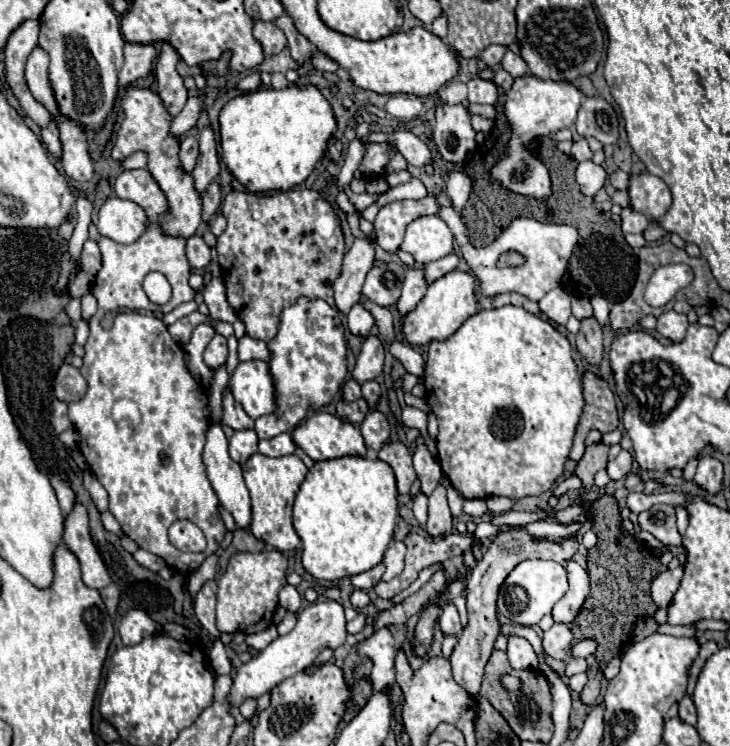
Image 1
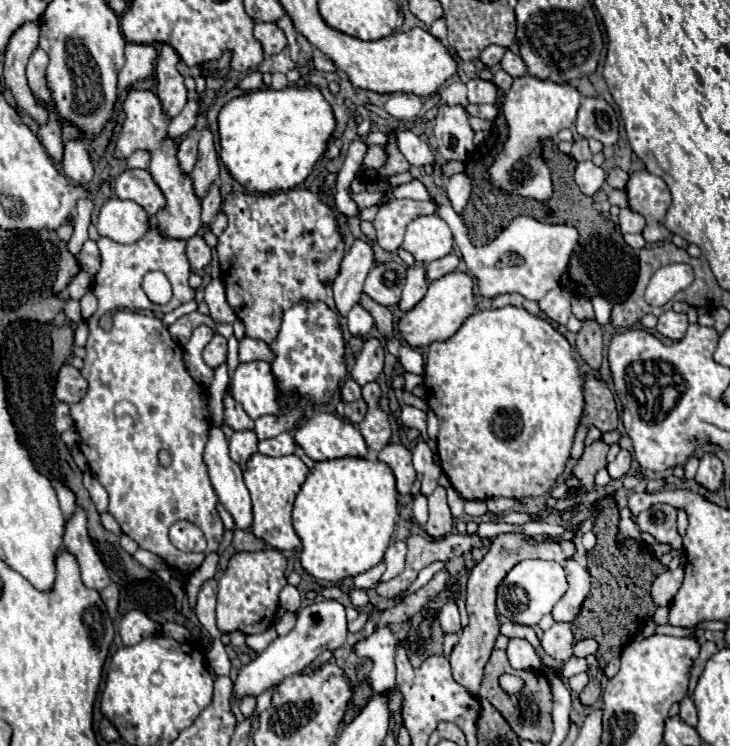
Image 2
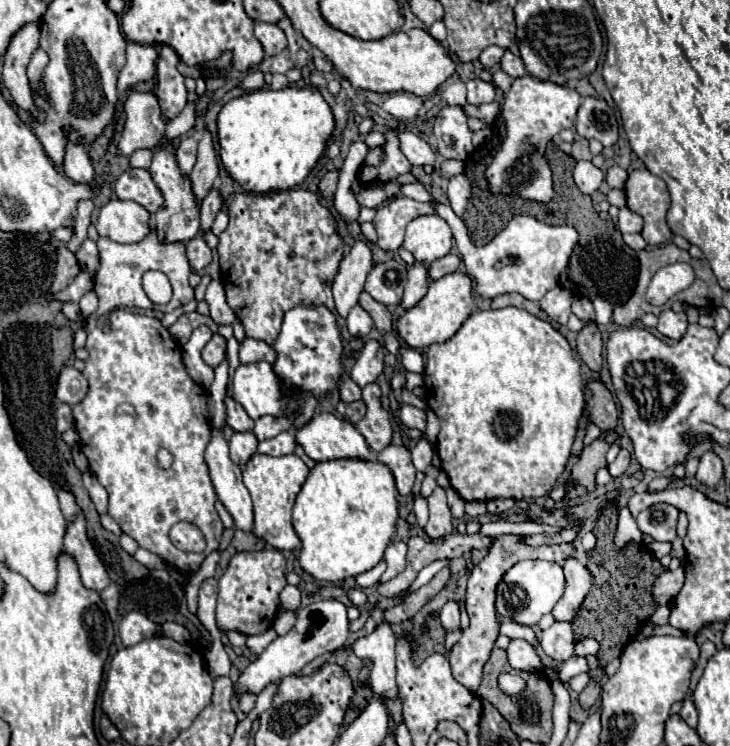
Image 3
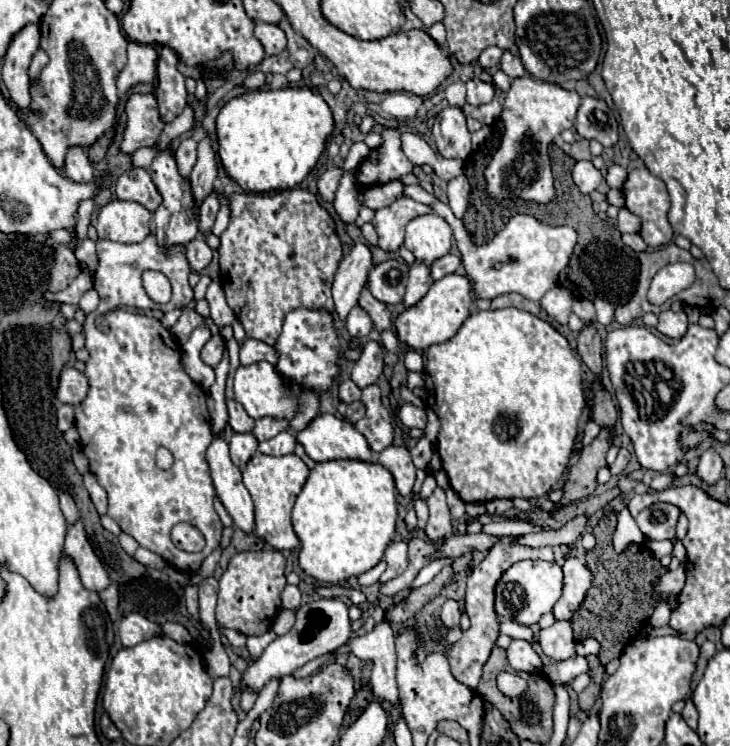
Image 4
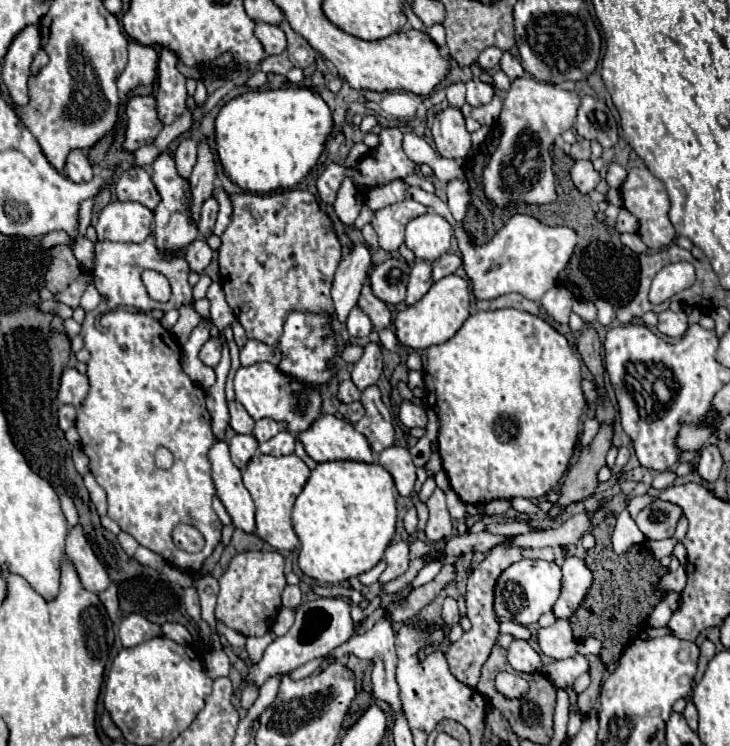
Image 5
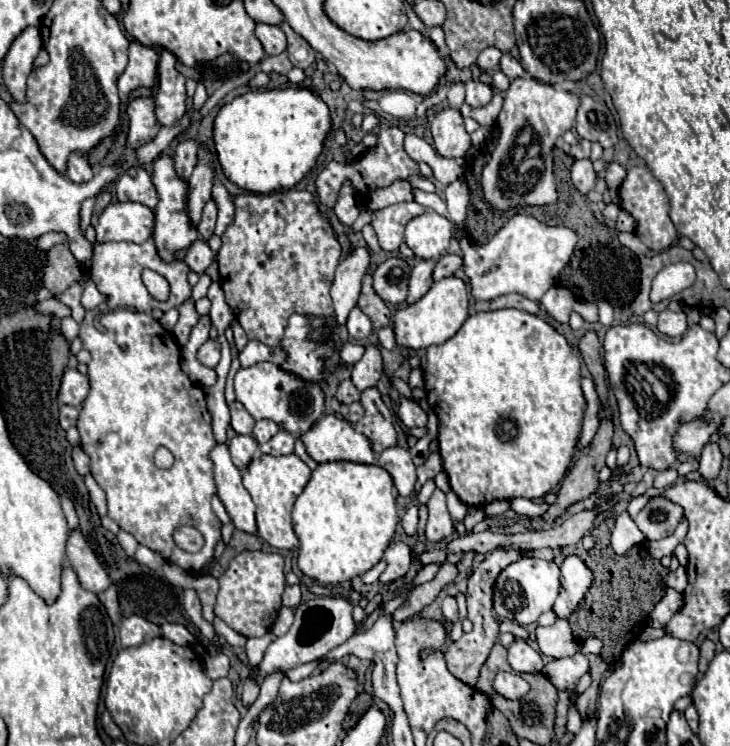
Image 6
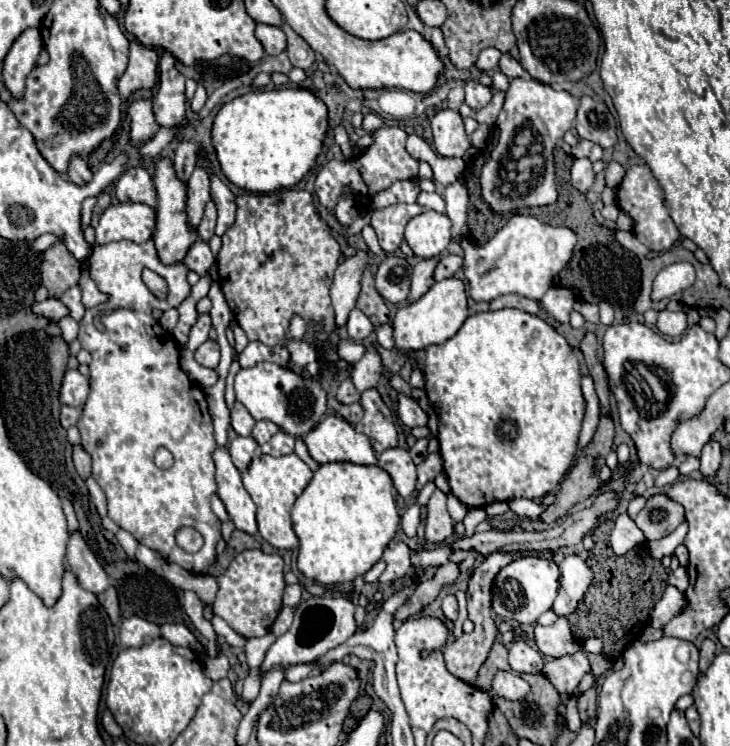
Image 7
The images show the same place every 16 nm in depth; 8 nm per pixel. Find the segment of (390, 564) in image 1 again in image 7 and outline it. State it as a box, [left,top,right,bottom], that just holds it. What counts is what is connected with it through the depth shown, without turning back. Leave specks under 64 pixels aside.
[379,544,411,584]

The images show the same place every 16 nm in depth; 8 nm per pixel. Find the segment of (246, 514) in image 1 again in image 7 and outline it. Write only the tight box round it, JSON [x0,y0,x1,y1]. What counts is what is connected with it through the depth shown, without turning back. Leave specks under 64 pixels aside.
[212,446,258,534]

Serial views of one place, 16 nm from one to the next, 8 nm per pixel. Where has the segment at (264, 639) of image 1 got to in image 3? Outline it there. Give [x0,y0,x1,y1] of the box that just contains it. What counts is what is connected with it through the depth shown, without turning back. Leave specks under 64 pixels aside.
[246,628,276,654]

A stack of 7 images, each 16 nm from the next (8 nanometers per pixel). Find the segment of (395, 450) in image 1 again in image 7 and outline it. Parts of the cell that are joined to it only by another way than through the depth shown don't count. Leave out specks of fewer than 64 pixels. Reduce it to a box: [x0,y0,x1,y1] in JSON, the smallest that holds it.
[378,448,416,496]

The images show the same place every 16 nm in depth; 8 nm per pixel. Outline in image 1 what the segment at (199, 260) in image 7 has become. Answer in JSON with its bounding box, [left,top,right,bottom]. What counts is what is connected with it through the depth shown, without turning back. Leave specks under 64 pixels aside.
[186,236,210,270]

